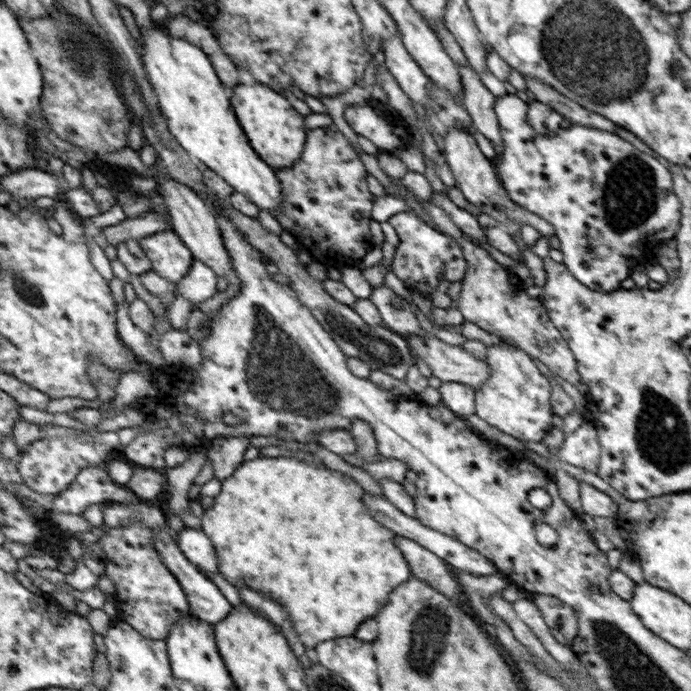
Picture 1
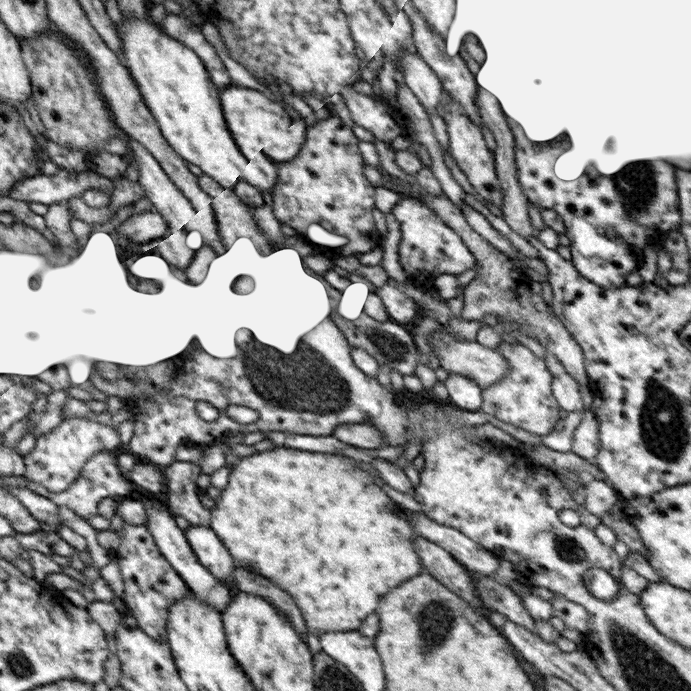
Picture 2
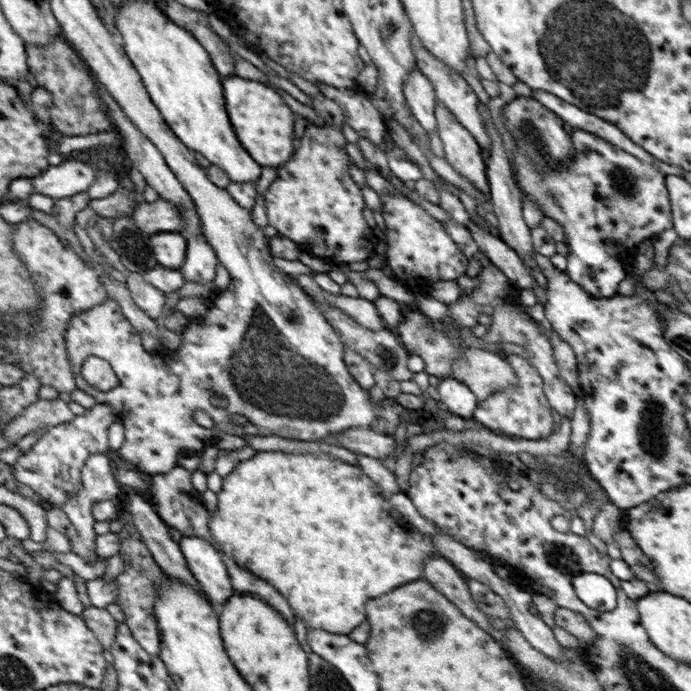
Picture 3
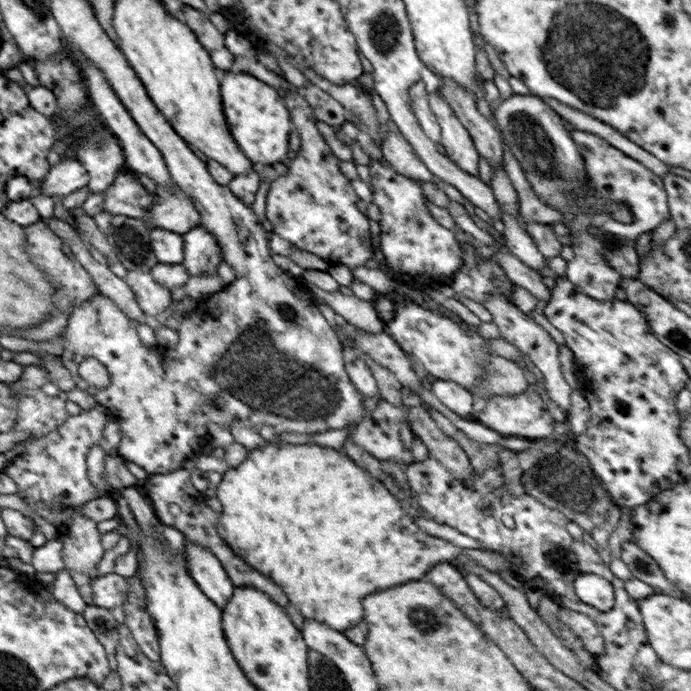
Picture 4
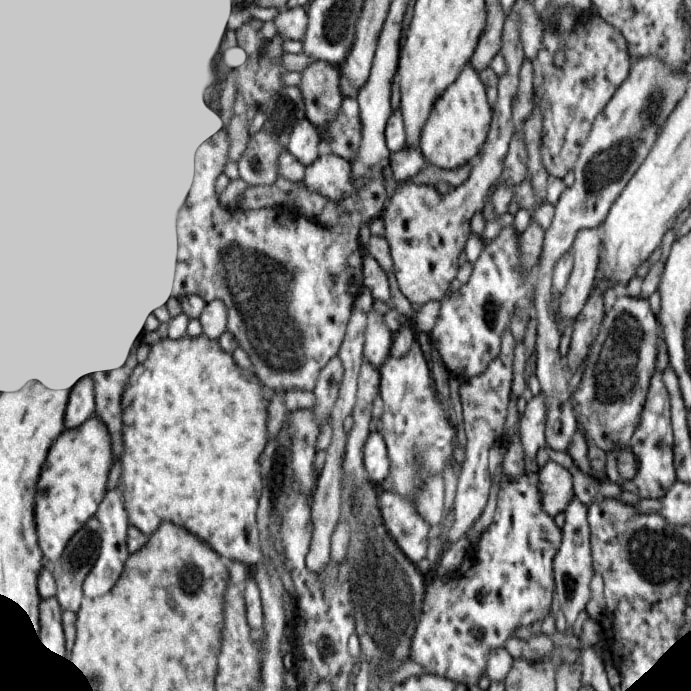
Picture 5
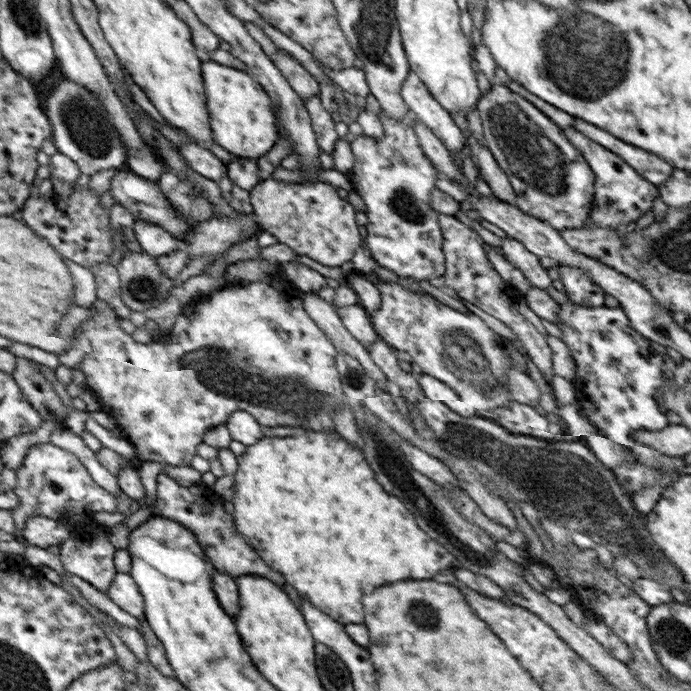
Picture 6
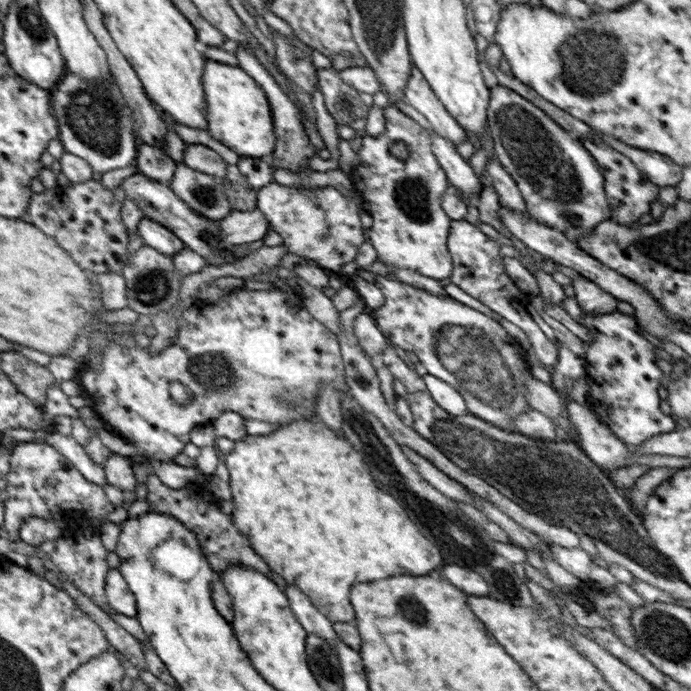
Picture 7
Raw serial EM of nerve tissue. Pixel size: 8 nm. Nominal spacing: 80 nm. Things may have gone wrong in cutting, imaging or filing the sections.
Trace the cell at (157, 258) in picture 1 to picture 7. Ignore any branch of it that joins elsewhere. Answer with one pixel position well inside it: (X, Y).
(155, 235)

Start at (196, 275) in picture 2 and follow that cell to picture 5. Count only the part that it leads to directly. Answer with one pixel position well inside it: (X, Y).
(329, 176)

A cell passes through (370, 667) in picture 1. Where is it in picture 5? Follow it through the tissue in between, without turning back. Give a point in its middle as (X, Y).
(111, 514)

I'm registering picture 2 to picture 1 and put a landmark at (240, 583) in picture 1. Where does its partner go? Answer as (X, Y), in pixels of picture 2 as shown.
(246, 577)

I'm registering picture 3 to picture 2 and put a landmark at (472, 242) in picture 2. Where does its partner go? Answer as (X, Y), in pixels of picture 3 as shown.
(466, 248)

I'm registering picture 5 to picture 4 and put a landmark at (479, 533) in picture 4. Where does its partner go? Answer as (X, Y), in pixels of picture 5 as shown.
(292, 569)

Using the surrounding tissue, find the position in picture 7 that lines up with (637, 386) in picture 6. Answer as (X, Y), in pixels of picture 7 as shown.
(645, 388)

